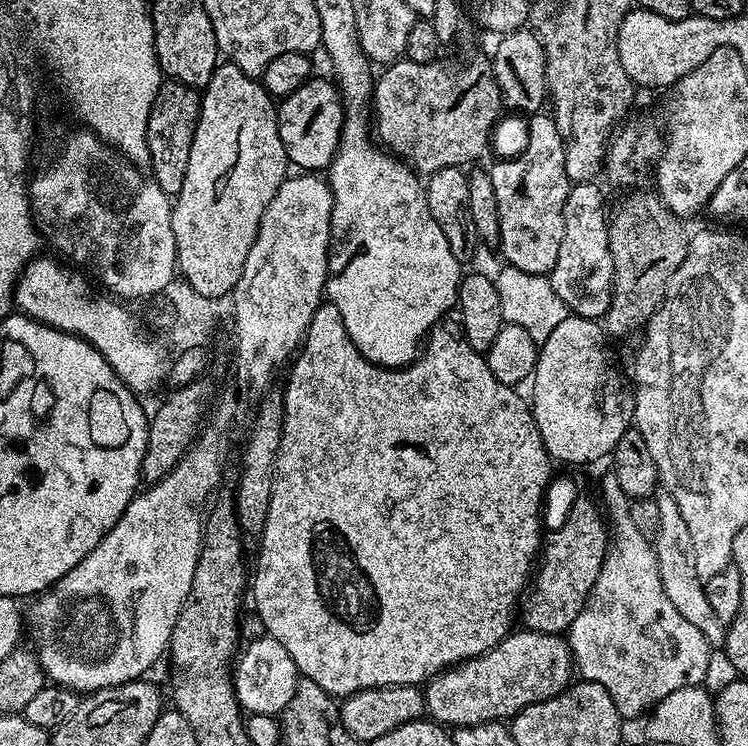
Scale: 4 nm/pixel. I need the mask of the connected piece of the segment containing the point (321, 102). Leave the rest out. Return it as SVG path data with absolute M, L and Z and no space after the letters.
M313 78L303 84L294 94L279 101L276 121L282 138L282 146L288 155L289 165L300 170L324 170L336 155L336 145L340 142L340 125L346 113L340 93L333 81Z

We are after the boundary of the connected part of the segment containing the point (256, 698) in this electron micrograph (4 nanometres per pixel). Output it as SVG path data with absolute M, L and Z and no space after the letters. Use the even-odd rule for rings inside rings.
M270 635L249 640L246 647L248 649L245 652L243 649L239 653L234 664L234 687L241 709L248 714L266 714L267 716L283 713L290 698L294 698L294 690L302 679L294 666L294 658L286 654L286 646L282 646L282 642L278 642Z

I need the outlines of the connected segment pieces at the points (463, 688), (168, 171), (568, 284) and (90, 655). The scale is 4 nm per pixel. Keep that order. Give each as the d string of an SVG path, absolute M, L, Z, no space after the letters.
M516 630L489 652L433 676L424 688L424 703L427 715L441 726L504 722L526 706L554 698L573 680L572 651L563 635Z
M165 79L152 103L146 126L146 146L151 179L168 195L175 198L186 178L186 162L190 162L190 146L194 146L194 134L200 117L201 93L177 80Z
M599 183L572 184L568 189L566 206L564 207L564 233L562 234L562 250L558 250L558 262L554 262L550 279L558 297L575 315L585 316L587 320L599 321L612 307L614 293L614 258L610 254L610 238L608 237L608 221L606 208L604 212L604 192Z
M212 424L207 428L208 425L203 429L199 439L189 448L188 453L176 463L176 468L173 472L166 474L166 478L162 478L157 484L145 487L143 491L133 496L132 501L126 506L122 518L118 518L116 525L100 539L98 546L94 546L94 550L90 550L90 554L86 554L86 558L82 558L82 562L78 562L78 566L74 566L74 570L67 572L57 584L52 585L48 591L39 593L29 603L33 604L29 606L28 612L26 608L27 635L28 632L32 635L34 642L32 644L36 645L41 668L44 671L45 677L53 685L61 688L70 688L77 694L89 694L100 691L103 688L117 687L119 684L141 679L147 673L144 671L163 652L165 655L169 651L172 643L172 631L178 622L178 614L182 610L182 606L192 589L194 570L200 561L200 549L204 546L204 520L202 519L202 512L200 516L200 512L196 508L202 507L204 500L210 499L212 491L219 486L220 475L224 472L224 459L228 456L228 444L224 441L223 430L216 424Z

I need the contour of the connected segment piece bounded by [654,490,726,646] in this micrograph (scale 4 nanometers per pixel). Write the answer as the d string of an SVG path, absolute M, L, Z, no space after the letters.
M657 491L654 499L658 502L660 527L654 538L654 547L658 558L658 574L662 574L662 590L666 590L666 598L670 598L678 614L682 614L682 618L686 618L686 622L690 622L697 630L702 630L709 645L723 645L726 625L714 614L704 593L704 580L698 574L694 538L690 538L690 526L686 526L686 518L682 518L682 510L678 510L678 502L674 502L669 492Z

